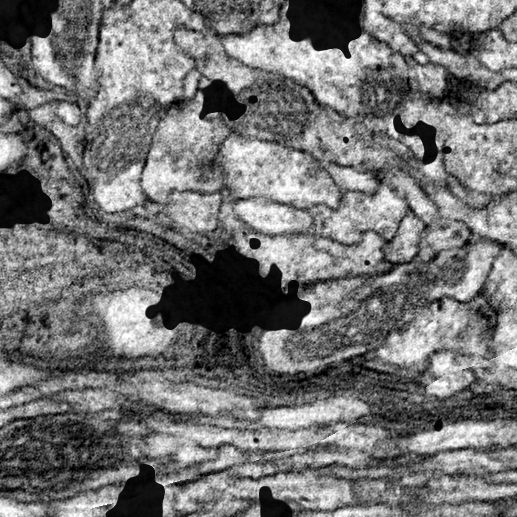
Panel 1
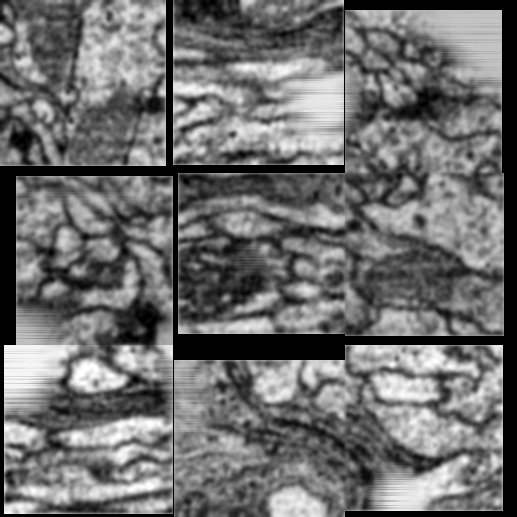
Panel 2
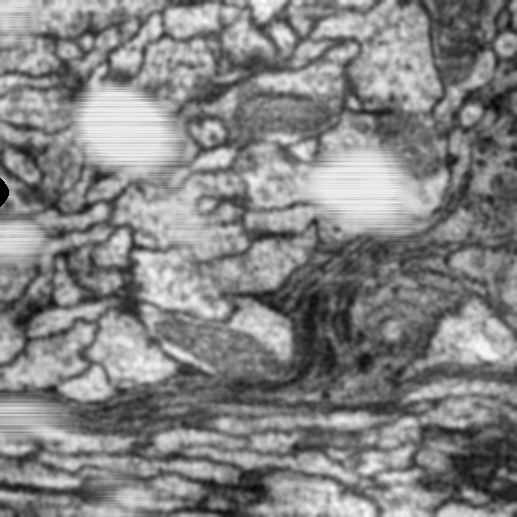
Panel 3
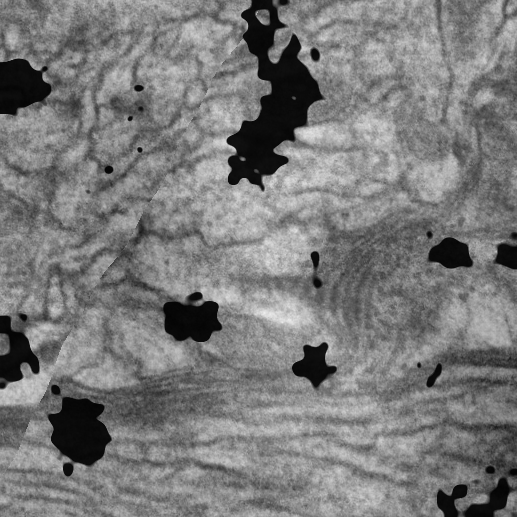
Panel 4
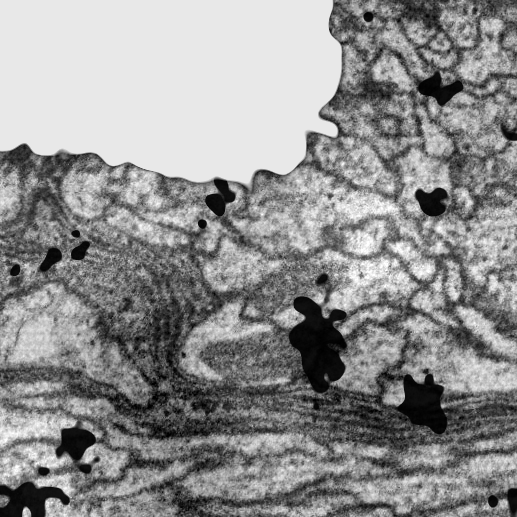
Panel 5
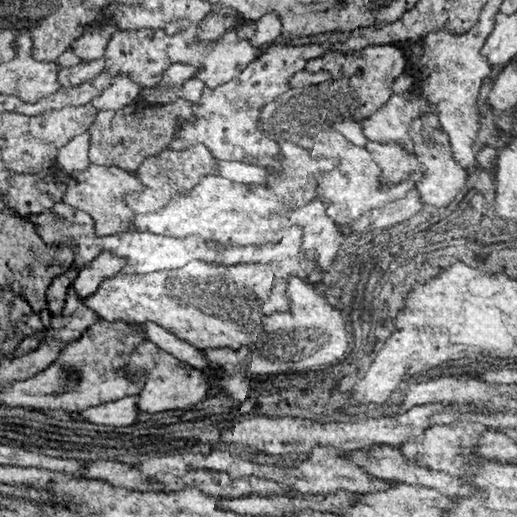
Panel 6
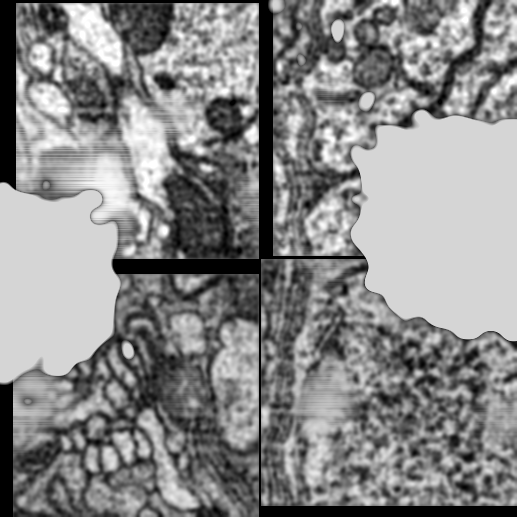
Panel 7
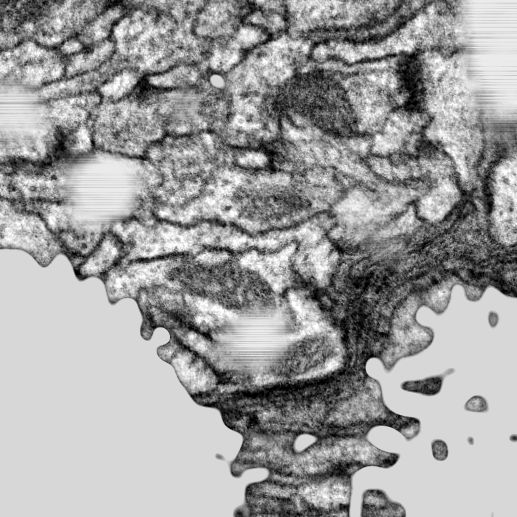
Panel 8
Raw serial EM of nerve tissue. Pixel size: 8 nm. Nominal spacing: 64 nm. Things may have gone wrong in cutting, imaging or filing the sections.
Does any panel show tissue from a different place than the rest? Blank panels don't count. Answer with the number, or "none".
7

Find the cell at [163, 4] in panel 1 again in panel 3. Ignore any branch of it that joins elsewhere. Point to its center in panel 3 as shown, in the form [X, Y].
[396, 76]

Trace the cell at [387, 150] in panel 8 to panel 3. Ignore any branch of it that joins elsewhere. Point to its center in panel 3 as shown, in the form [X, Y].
[355, 143]

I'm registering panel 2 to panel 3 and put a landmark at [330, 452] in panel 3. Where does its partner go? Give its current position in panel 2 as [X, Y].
[184, 99]

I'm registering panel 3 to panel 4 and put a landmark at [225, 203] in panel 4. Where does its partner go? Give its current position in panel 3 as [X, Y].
[217, 218]

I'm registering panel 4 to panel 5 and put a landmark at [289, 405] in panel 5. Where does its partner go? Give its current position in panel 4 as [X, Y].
[235, 390]

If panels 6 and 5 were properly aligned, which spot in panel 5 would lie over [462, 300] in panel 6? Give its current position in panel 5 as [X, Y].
[59, 315]

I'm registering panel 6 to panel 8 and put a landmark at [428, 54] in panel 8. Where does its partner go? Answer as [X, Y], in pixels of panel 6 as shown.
[433, 39]

